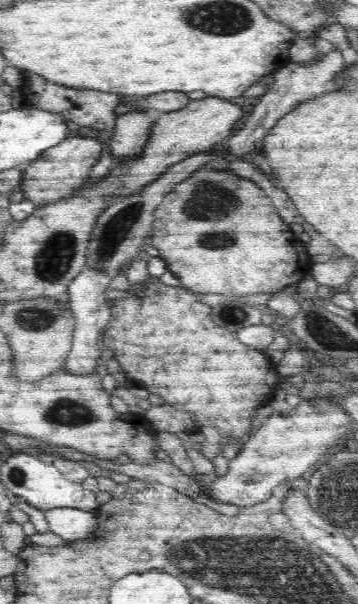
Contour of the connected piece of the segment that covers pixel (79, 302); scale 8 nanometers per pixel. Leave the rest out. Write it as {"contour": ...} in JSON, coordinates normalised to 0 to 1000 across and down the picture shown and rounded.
{"contour":[[[240,442],[193,469],[196,500],[190,508],[201,513],[209,535],[198,579],[176,609],[198,613],[204,619],[246,621],[274,618],[274,613],[265,613],[265,603],[271,603],[271,596],[282,589],[282,579],[271,575],[271,563],[282,561],[285,548],[299,540],[299,533],[310,530],[310,512],[299,507],[293,490],[293,478],[307,467],[310,460],[296,450]]]}

